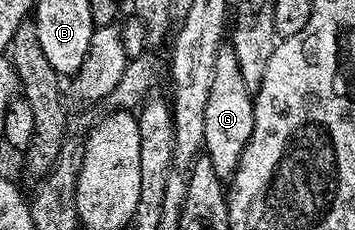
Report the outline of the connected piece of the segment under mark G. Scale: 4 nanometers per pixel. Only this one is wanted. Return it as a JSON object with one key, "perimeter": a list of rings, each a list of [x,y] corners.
{"perimeter":[[[230,47],[220,48],[217,63],[213,67],[213,88],[209,91],[209,103],[205,103],[205,139],[203,147],[213,171],[224,183],[230,182],[241,163],[241,155],[253,135],[255,102],[253,95],[245,87],[241,77],[241,67],[237,65],[237,55]]]}

